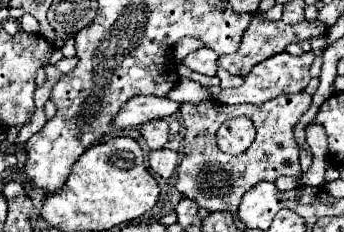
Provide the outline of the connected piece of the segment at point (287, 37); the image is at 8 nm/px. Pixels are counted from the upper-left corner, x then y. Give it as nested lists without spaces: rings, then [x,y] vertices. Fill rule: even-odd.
[[[252,18],[248,30],[244,32],[244,38],[242,38],[242,44],[240,44],[238,52],[228,54],[228,56],[220,56],[220,58],[218,58],[218,64],[220,64],[222,68],[226,68],[230,74],[246,76],[246,74],[252,70],[252,66],[256,66],[258,62],[262,62],[262,60],[266,60],[266,58],[270,58],[270,56],[276,56],[276,54],[284,52],[288,44],[292,44],[292,42],[304,42],[304,40],[310,40],[310,38],[316,38],[316,36],[324,36],[324,34],[328,34],[328,26],[322,24],[320,20],[314,20],[314,22],[304,20],[304,22],[300,22],[300,24],[288,26],[288,24],[284,24],[282,20],[270,22],[270,20]]]

